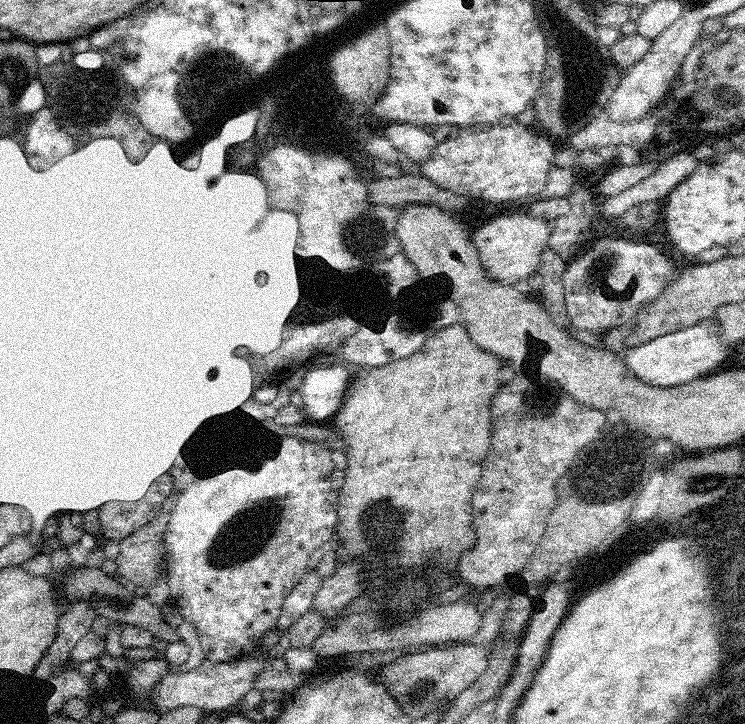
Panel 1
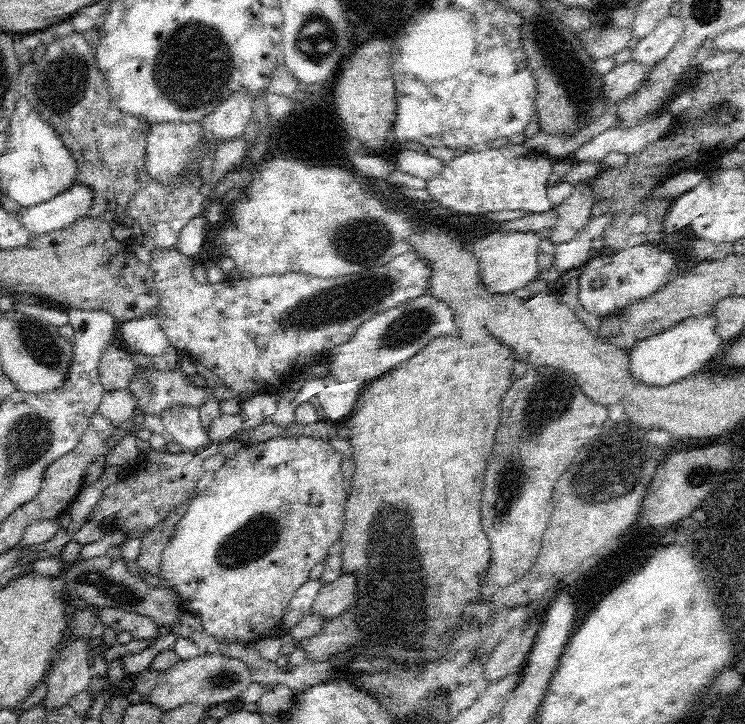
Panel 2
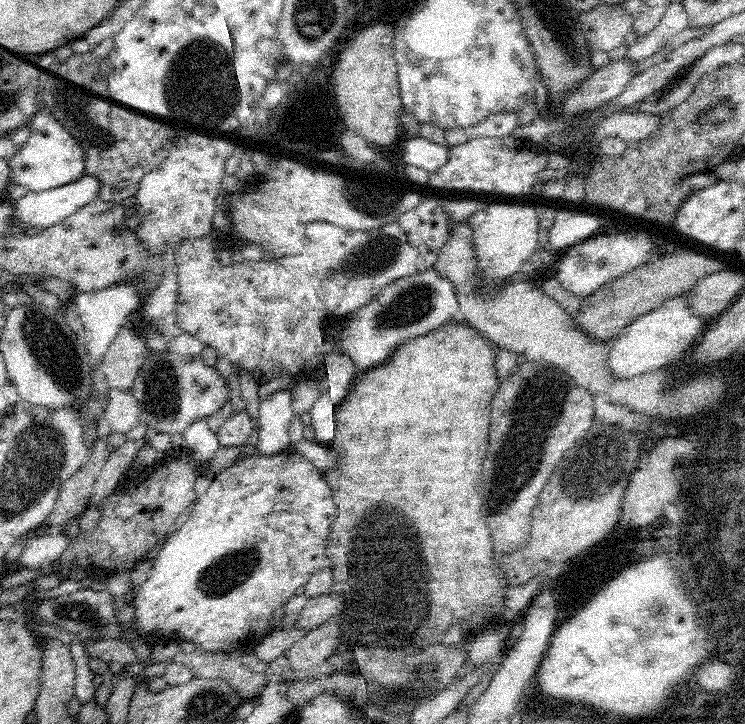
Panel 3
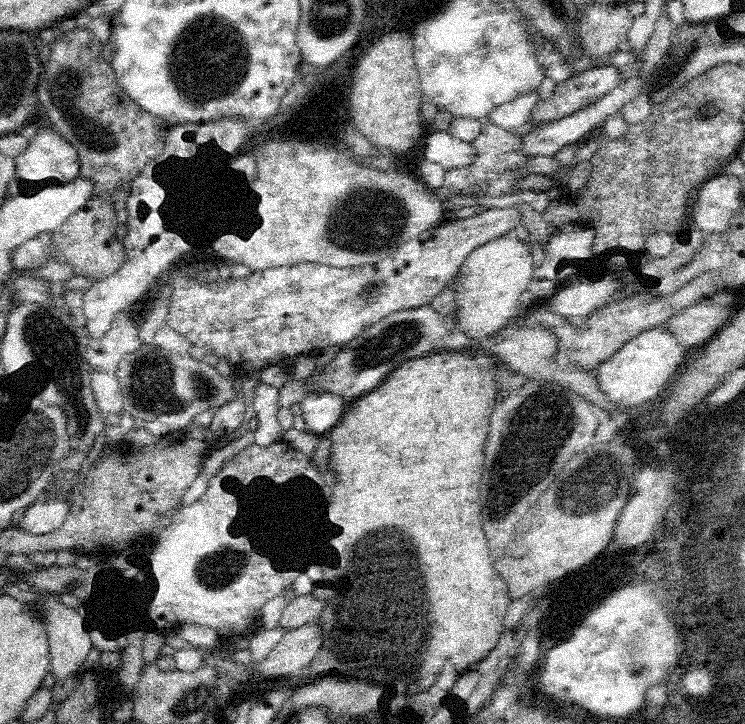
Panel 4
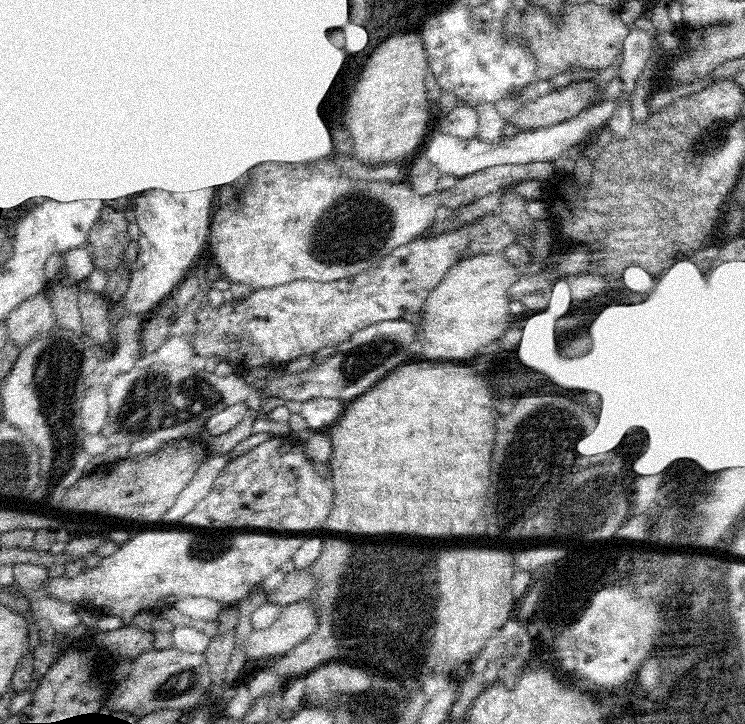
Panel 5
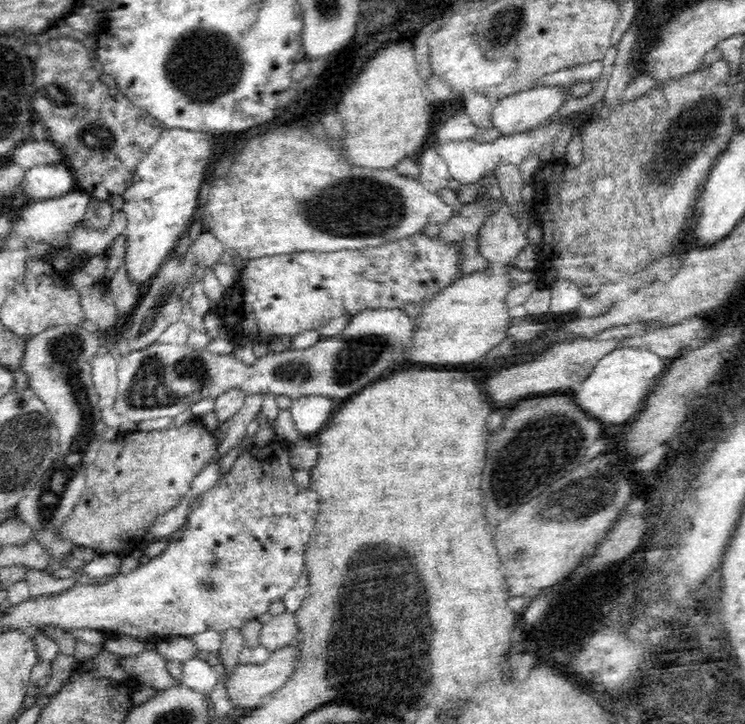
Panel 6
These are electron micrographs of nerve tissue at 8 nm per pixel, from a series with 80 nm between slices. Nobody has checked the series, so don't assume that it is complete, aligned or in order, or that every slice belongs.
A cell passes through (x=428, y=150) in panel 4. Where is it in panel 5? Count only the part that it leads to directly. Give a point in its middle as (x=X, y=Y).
(x=463, y=159)

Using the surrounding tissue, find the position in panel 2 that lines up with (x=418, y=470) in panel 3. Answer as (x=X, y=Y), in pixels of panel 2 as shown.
(x=422, y=475)

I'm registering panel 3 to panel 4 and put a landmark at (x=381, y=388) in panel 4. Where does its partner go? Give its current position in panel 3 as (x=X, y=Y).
(x=387, y=365)

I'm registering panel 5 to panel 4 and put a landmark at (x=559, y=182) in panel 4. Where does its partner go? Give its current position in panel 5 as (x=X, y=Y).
(x=560, y=192)

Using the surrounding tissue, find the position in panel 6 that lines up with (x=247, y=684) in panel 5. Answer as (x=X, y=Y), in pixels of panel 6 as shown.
(x=248, y=722)

